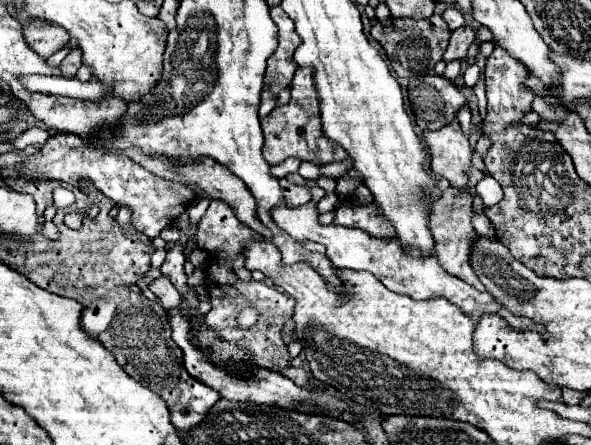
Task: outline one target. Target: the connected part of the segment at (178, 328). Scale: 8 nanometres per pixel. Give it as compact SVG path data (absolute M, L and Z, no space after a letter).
M180 306L170 308L168 310L168 318L170 318L170 326L172 326L172 340L184 352L184 366L186 366L188 374L194 376L196 380L200 380L202 384L214 388L222 398L236 400L236 402L246 402L246 404L280 406L280 408L288 408L288 410L294 408L294 410L308 412L308 414L326 414L326 416L340 418L344 422L356 424L356 414L352 412L352 406L348 402L344 402L344 400L340 400L336 396L330 396L326 392L316 392L316 390L300 388L292 380L284 378L278 372L264 370L264 368L260 368L256 374L248 372L248 376L228 376L228 372L220 372L220 368L216 368L216 364L208 364L208 360L204 360L204 356L200 356L200 352L196 352L196 348L192 348L192 342L188 340L190 324L188 324L188 320L184 320L184 316L180 316Z

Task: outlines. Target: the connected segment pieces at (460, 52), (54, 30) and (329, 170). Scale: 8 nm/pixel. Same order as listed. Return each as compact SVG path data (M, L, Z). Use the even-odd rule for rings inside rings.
M464 26L464 28L458 28L452 32L452 38L450 38L450 44L446 48L446 54L444 54L444 60L450 62L450 60L460 60L466 56L466 50L468 46L476 40L476 32L470 28L470 26Z
M36 20L36 22L24 26L24 40L26 40L26 44L30 44L30 48L38 56L48 58L56 50L64 48L70 38L68 38L68 34L66 34L64 28Z
M350 158L342 162L325 164L321 167L321 176L340 178L348 172L350 168L352 168L352 160L350 160Z

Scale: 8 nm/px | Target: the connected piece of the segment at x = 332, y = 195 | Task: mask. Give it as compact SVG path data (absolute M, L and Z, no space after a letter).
M335 191L327 192L326 196L317 204L319 213L322 214L333 211L338 204L339 197L340 196Z

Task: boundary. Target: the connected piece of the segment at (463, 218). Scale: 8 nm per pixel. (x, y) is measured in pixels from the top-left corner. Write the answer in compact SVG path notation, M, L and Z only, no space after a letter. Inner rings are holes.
M450 186L448 190L444 190L442 198L434 204L434 212L430 218L432 218L430 228L436 238L436 258L440 266L454 276L476 276L470 264L472 248L478 238L478 232L472 226L472 196L468 192L462 192Z

